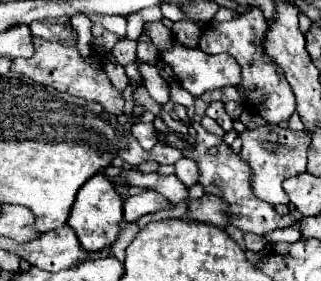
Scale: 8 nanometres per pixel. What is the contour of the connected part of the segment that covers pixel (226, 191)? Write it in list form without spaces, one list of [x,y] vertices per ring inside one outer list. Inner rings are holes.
[[[192,120],[188,126],[188,136],[182,138],[174,132],[166,136],[166,142],[174,148],[180,148],[186,158],[192,158],[198,162],[200,168],[200,184],[204,186],[206,194],[214,194],[224,198],[230,204],[232,212],[232,224],[238,226],[242,232],[254,232],[254,234],[270,234],[276,228],[286,228],[296,224],[296,218],[292,214],[278,214],[272,204],[262,202],[254,196],[252,190],[252,168],[236,154],[228,144],[222,142],[222,138],[208,134],[198,120]]]

